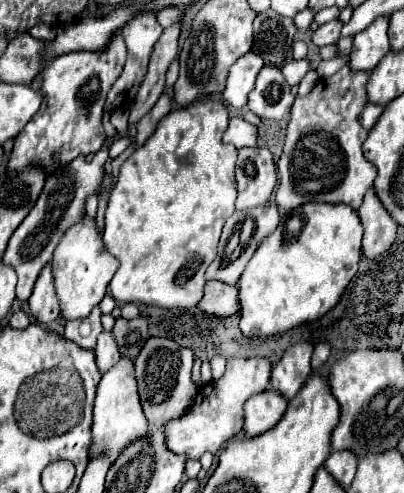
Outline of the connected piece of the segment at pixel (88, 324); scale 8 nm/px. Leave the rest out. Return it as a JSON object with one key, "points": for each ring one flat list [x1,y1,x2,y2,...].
{"points":[[94,308,92,316,80,318,80,320,70,320,66,322,66,330,64,330,64,338,78,344,80,348,96,348,96,340,102,332,102,324,100,324,100,310]]}

